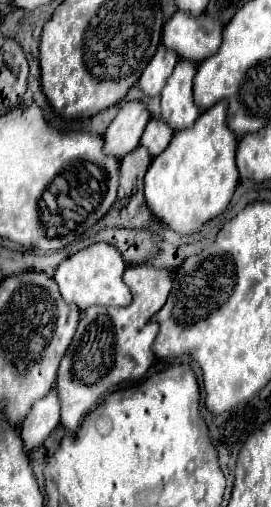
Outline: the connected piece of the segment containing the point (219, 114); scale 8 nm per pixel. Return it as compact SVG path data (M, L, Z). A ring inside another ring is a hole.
M218 102L202 112L194 126L174 132L168 148L152 160L144 176L148 208L178 234L196 232L204 222L222 214L238 184L238 140L226 124L226 108L228 102Z

